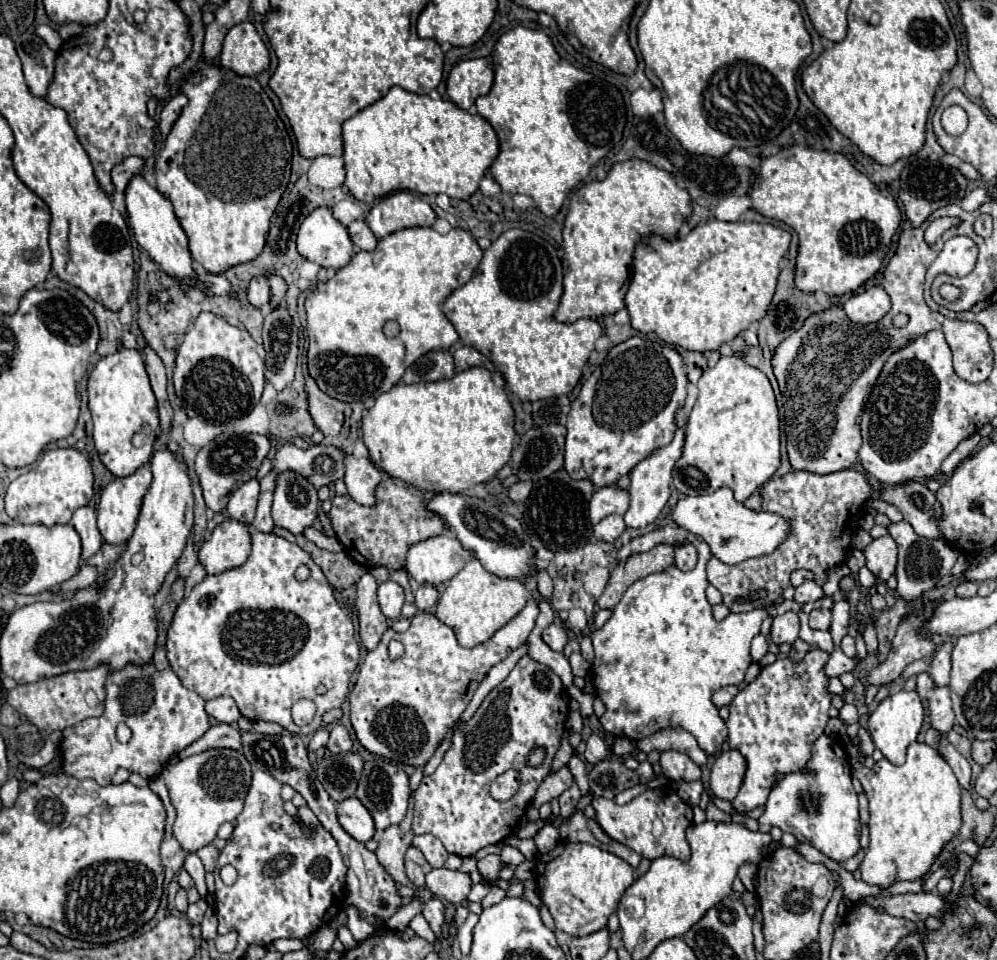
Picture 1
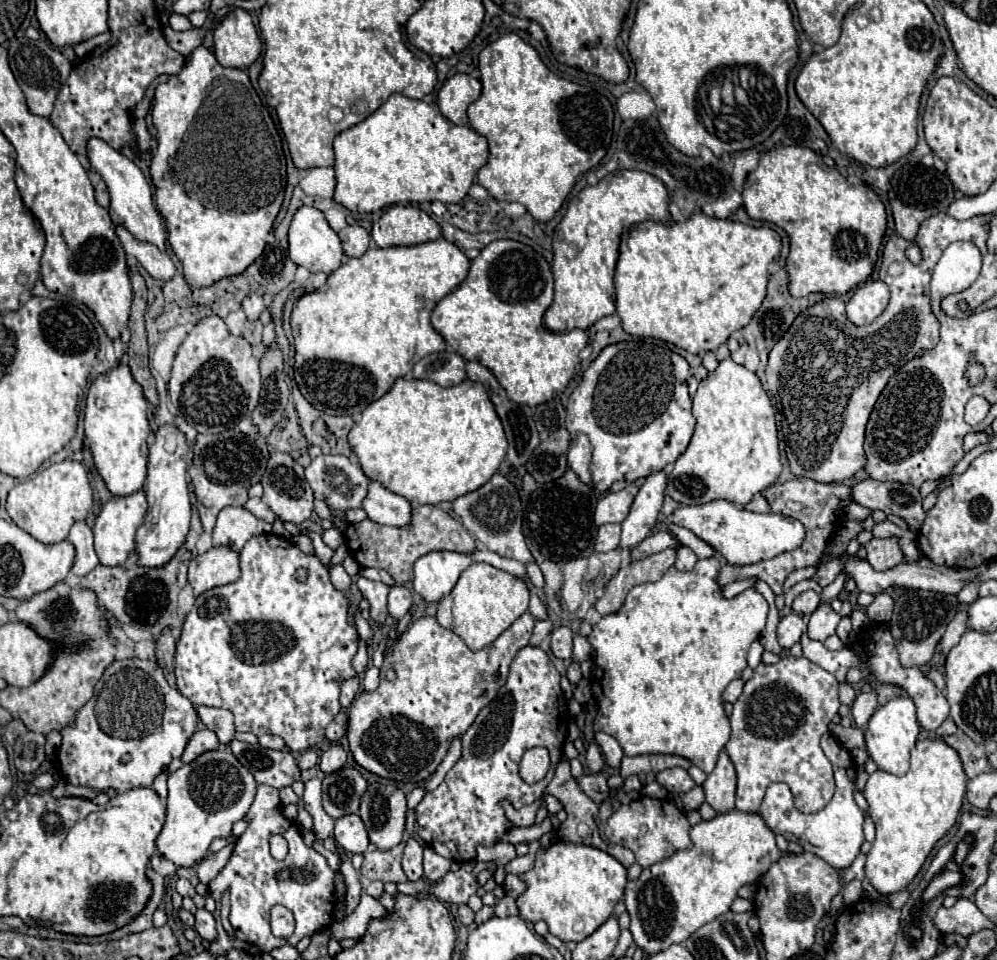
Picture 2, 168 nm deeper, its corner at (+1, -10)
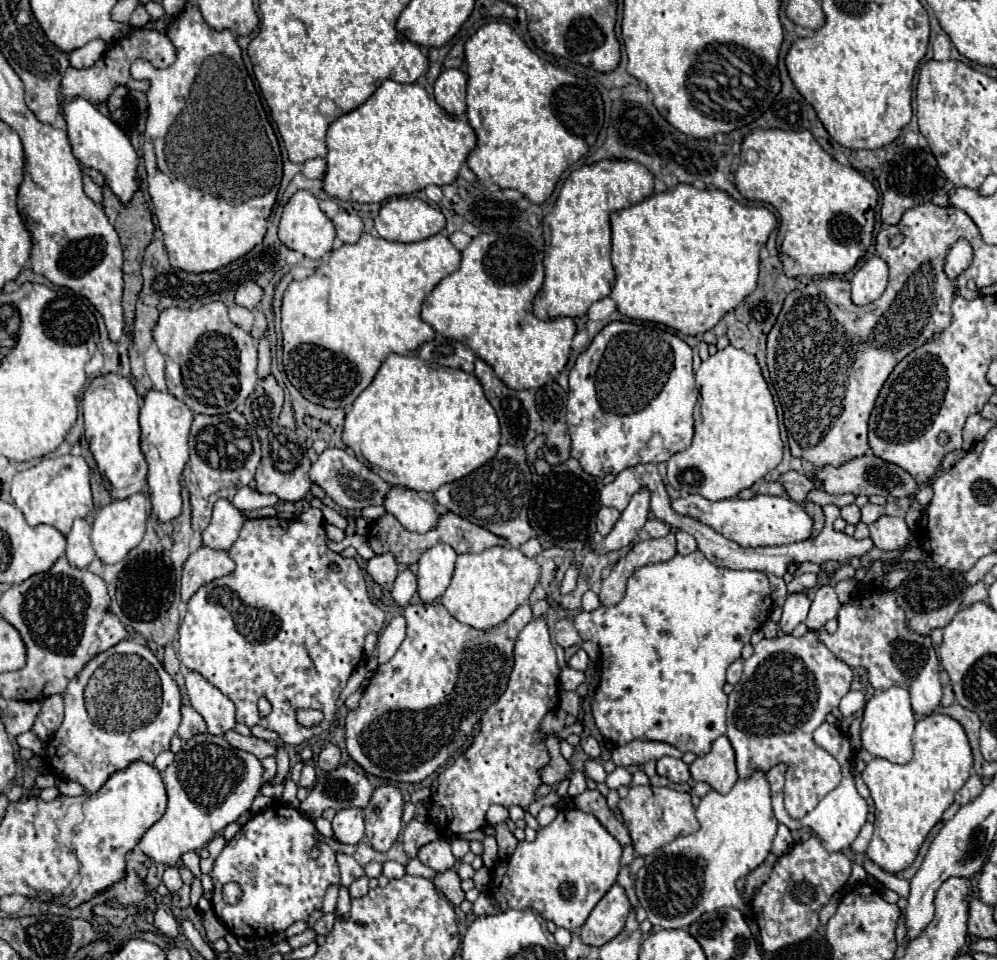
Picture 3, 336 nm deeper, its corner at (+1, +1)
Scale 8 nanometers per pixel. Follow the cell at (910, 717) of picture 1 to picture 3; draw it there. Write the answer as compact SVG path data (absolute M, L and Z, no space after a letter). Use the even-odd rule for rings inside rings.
M893 686L885 692L875 692L875 696L865 704L861 720L861 742L867 752L877 758L885 758L895 764L907 764L913 758L913 726L915 716L911 710L909 692L903 686Z

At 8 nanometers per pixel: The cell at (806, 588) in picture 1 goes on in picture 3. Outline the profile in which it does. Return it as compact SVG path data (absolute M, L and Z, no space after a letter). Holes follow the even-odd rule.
M801 574L797 578L793 578L789 584L787 584L787 592L793 594L793 592L805 592L809 588L813 588L817 582L817 576L815 574Z

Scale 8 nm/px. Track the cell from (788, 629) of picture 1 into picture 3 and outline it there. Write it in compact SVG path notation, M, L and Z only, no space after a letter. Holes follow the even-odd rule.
M797 592L797 594L789 594L783 606L783 616L779 620L779 626L785 634L789 634L799 622L803 622L807 618L811 600L805 592Z

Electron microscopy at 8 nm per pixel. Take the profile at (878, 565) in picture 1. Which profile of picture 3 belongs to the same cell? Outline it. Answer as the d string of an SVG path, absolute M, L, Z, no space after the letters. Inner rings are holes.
M881 516L877 522L869 524L869 530L871 530L871 540L881 550L903 548L911 536L905 518L897 518L897 516Z

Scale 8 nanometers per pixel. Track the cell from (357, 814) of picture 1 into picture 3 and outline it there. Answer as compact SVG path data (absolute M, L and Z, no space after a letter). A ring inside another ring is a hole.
M359 808L339 810L333 818L333 832L335 832L335 838L343 844L357 844L365 834L363 810Z

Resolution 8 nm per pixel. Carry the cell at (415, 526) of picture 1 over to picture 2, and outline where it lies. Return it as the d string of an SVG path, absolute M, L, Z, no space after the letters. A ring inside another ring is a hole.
M417 505L413 507L411 521L405 527L389 527L379 525L369 519L359 523L349 523L343 531L345 543L353 559L361 567L381 567L393 575L397 585L405 585L413 579L413 563L431 551L457 551L457 553L471 553L475 549L475 541L469 531L455 521L447 511L435 505Z

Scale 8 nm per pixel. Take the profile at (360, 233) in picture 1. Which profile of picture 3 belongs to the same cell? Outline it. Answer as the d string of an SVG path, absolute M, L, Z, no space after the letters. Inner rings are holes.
M341 210L335 218L333 218L333 224L335 224L335 232L337 232L337 238L341 242L347 242L347 244L353 244L359 240L359 236L363 234L363 222L357 214L349 214L345 210Z

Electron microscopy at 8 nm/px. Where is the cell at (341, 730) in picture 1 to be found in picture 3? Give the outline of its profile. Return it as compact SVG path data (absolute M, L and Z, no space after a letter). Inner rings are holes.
M327 744L319 754L319 768L325 770L325 772L331 772L339 766L339 760L341 760L339 748L333 746L333 744Z

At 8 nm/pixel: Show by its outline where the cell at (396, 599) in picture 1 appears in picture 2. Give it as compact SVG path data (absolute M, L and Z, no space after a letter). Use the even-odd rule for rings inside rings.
M391 587L389 599L387 599L387 611L389 615L399 621L407 611L411 609L411 591L407 587Z

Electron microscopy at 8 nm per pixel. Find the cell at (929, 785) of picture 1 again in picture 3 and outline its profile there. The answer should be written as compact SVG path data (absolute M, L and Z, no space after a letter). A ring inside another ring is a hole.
M929 714L921 718L915 724L913 746L915 756L905 766L873 758L863 770L863 782L875 800L874 833L867 856L887 872L901 872L915 860L925 836L953 804L955 792L967 782L973 768L967 734L951 716Z

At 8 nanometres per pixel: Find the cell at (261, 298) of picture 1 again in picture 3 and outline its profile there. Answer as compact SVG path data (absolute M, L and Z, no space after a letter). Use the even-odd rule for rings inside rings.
M245 282L235 292L235 304L251 310L261 302L261 296L263 296L263 290L255 282Z

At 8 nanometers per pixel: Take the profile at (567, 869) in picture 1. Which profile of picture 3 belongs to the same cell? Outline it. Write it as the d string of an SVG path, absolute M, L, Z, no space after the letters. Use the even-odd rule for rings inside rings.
M561 808L557 818L537 830L533 842L521 840L505 860L505 874L493 878L493 898L501 910L537 910L555 926L577 930L595 904L615 884L619 874L621 844L593 816L575 808Z

